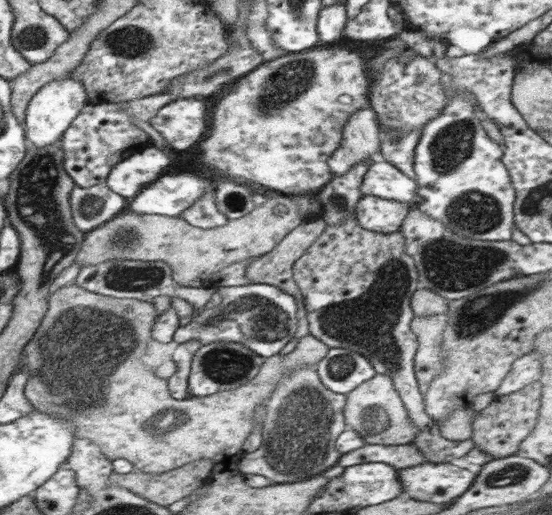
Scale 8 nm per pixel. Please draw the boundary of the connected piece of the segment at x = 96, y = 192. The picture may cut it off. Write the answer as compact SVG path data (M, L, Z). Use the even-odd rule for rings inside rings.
M106 182L98 186L86 186L72 192L72 208L74 208L74 218L80 230L92 232L106 222L114 220L118 214L128 210L128 200L114 192Z

